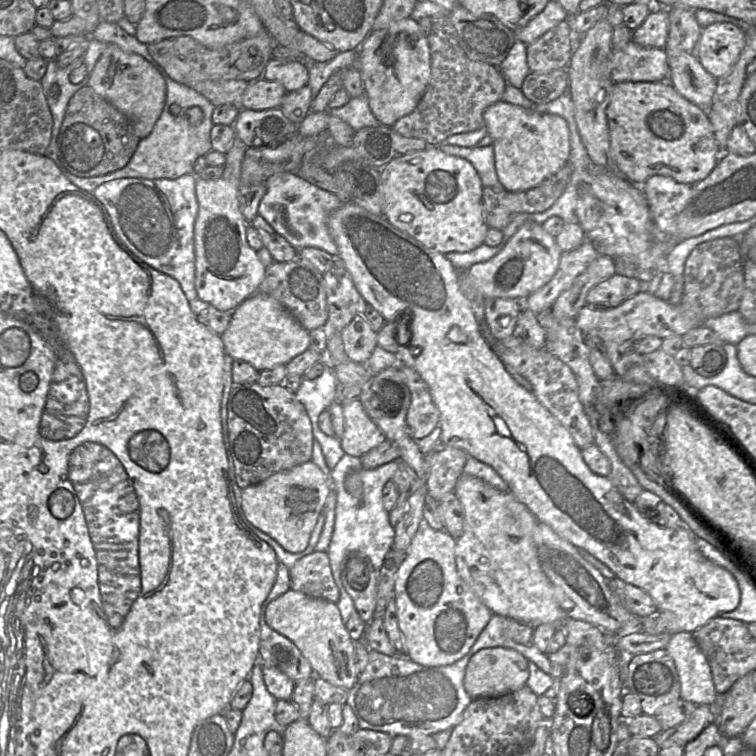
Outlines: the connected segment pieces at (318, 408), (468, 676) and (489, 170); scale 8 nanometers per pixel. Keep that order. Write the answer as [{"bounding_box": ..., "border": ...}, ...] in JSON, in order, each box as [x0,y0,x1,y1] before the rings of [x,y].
[{"bounding_box":[296,359,337,424],"border":[[[326,359],[324,370],[315,379],[304,378],[296,391],[296,398],[304,405],[312,424],[318,424],[318,418],[322,411],[328,409],[335,401],[337,378],[333,367]]]},{"bounding_box":[464,648,529,699],"border":[[[485,648],[475,653],[466,667],[464,687],[472,699],[496,698],[519,690],[529,678],[529,661],[513,649]]]},{"bounding_box":[438,143,506,192],"border":[[[442,143],[438,147],[448,155],[458,156],[469,161],[478,172],[484,188],[488,187],[498,192],[506,191],[496,173],[493,145],[467,148]]]}]

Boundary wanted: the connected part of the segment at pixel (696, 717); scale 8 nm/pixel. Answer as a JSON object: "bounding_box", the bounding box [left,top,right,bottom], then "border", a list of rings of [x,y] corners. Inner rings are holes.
{"bounding_box":[654,705,713,748],"border":[[[697,705],[693,713],[681,724],[665,729],[654,737],[660,748],[678,745],[684,746],[695,739],[703,729],[713,722],[709,705]]]}

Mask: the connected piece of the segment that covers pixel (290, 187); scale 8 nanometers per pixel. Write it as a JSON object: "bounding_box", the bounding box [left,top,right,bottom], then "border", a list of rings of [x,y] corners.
{"bounding_box":[258,172,343,257],"border":[[[295,172],[273,174],[265,181],[266,193],[260,201],[258,215],[284,237],[297,251],[316,247],[338,257],[338,249],[329,229],[328,219],[343,203],[333,193],[319,188]]]}

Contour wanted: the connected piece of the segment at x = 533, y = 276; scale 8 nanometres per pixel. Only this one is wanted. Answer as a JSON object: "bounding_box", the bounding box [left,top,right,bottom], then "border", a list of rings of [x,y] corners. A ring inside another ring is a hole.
{"bounding_box":[468,221,561,300],"border":[[[528,221],[509,239],[501,252],[486,262],[472,265],[468,272],[486,299],[524,300],[553,278],[561,255],[555,238],[548,234],[542,225]]]}

